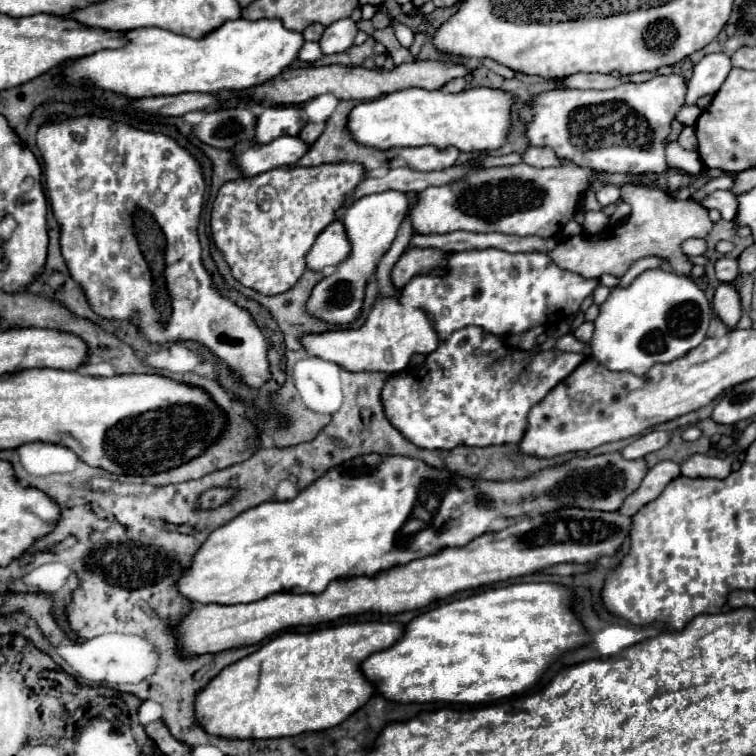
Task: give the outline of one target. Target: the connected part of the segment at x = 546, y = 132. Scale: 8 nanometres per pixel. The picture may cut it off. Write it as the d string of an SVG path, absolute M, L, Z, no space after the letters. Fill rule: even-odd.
M657 75L645 83L621 83L613 89L603 91L575 91L575 89L553 89L535 95L529 103L519 109L519 119L525 125L525 139L531 147L549 147L561 161L571 161L579 167L607 171L607 173L647 173L665 171L665 147L671 133L671 121L685 103L687 81L683 75Z

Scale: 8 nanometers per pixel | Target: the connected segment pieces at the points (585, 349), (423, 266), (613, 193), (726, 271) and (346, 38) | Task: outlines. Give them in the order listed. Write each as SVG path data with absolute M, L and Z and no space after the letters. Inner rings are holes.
M571 333L555 337L555 347L553 349L555 351L561 351L561 353L565 353L565 351L577 351L577 353L585 353L585 355L589 353L589 345L577 341Z
M411 249L405 251L391 271L391 279L395 287L403 287L413 275L419 273L441 273L445 263L445 255L439 249Z
M605 185L597 191L597 201L601 203L601 207L607 207L607 205L613 205L619 201L619 187L615 185Z
M721 257L715 261L715 277L719 281L733 281L737 277L737 261Z
M339 19L335 23L331 23L321 41L319 41L319 47L325 55L333 55L333 53L341 53L345 49L349 49L353 45L353 39L355 39L355 33L357 33L357 27L355 27L355 21L351 19Z

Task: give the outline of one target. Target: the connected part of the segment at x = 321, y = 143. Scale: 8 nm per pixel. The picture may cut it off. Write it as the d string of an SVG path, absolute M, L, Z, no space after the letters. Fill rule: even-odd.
M339 101L337 109L331 113L331 117L325 123L325 131L321 137L311 145L311 149L297 161L298 167L317 167L323 163L359 163L365 167L365 171L371 171L375 167L387 167L389 159L385 151L377 151L371 147L357 145L349 139L345 131L345 119L347 113L357 105L359 101Z

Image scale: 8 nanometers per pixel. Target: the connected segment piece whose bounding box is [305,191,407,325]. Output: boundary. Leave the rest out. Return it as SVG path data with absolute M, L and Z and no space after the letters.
M383 191L377 195L367 195L359 201L355 201L343 219L347 239L351 243L349 257L333 267L311 291L305 311L327 323L327 325L349 325L361 317L363 311L363 299L365 299L365 287L373 279L373 273L377 269L379 259L389 251L397 229L401 221L405 219L407 211L407 195L399 191Z

